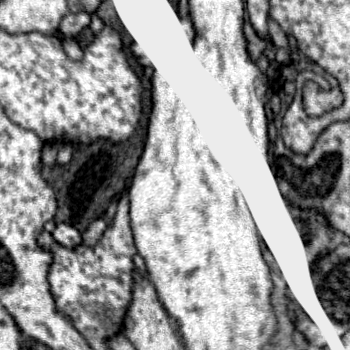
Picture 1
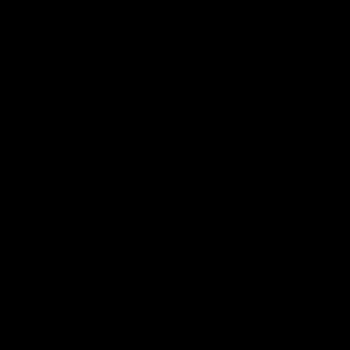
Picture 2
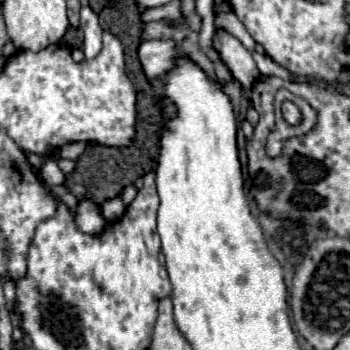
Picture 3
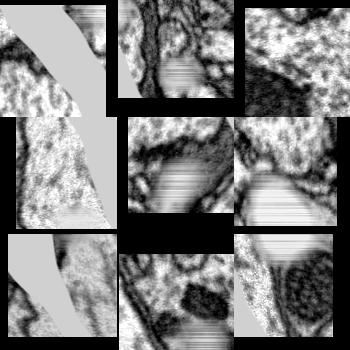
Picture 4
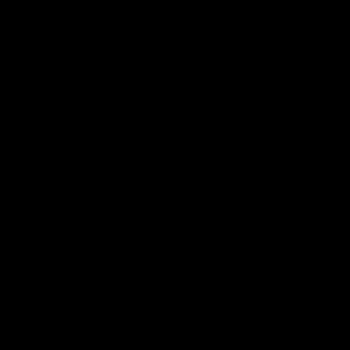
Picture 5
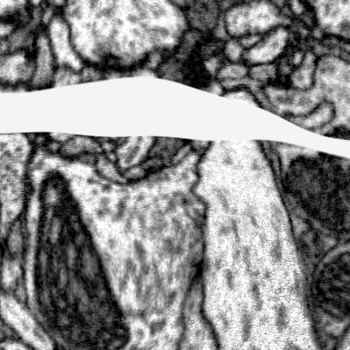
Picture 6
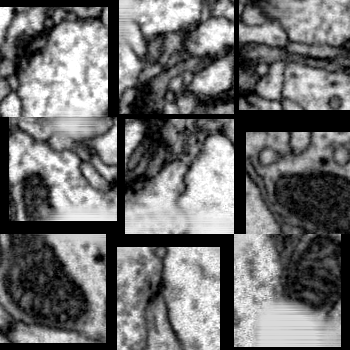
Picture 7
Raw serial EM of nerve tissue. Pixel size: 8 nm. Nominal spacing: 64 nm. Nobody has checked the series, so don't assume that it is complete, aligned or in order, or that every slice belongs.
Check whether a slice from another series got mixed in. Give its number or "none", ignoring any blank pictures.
none

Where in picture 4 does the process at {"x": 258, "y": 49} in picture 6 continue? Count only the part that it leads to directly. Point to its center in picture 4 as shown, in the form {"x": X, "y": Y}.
{"x": 217, "y": 46}

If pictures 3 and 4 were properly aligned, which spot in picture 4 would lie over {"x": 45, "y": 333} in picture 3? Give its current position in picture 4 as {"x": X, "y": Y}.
{"x": 252, "y": 116}

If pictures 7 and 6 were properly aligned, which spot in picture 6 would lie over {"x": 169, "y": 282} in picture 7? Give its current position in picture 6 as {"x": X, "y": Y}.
{"x": 211, "y": 261}

